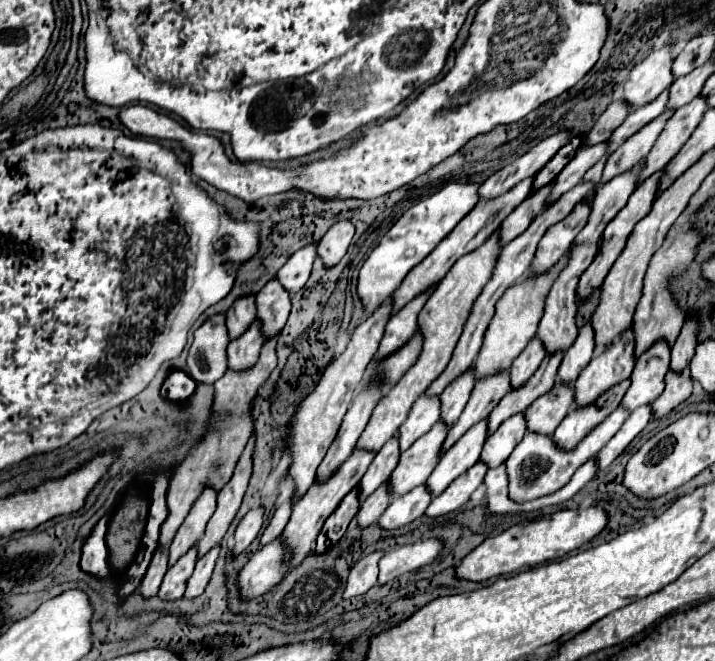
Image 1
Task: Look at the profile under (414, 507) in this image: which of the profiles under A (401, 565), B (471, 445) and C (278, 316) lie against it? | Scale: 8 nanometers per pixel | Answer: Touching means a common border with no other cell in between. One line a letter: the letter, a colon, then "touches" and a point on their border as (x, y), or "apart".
A: apart
B: touches (428, 490)
C: apart

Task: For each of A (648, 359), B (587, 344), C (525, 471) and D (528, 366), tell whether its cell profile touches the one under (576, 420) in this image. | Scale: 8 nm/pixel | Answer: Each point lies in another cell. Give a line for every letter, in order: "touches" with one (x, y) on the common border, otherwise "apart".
A: touches (625, 392)
B: apart
C: touches (585, 436)
D: apart

